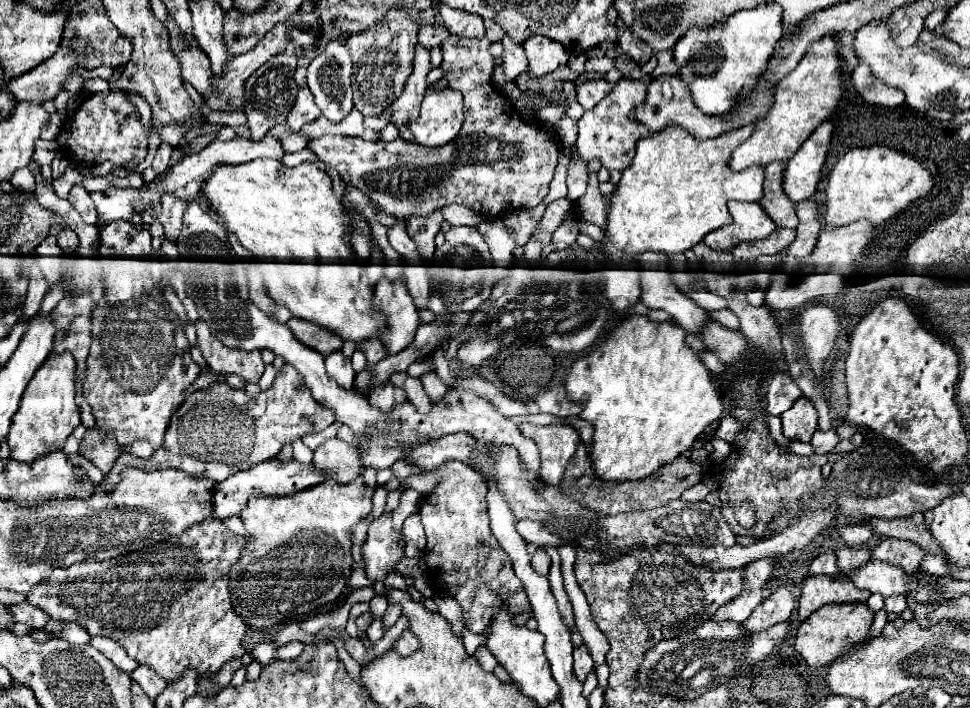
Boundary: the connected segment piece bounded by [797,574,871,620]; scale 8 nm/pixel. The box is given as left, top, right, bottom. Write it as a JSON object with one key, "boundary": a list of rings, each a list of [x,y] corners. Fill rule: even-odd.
{"boundary":[[[825,574],[807,576],[803,582],[803,592],[799,598],[799,620],[811,616],[817,608],[825,604],[841,604],[841,602],[867,602],[871,592],[859,590],[847,578],[831,578]]]}

